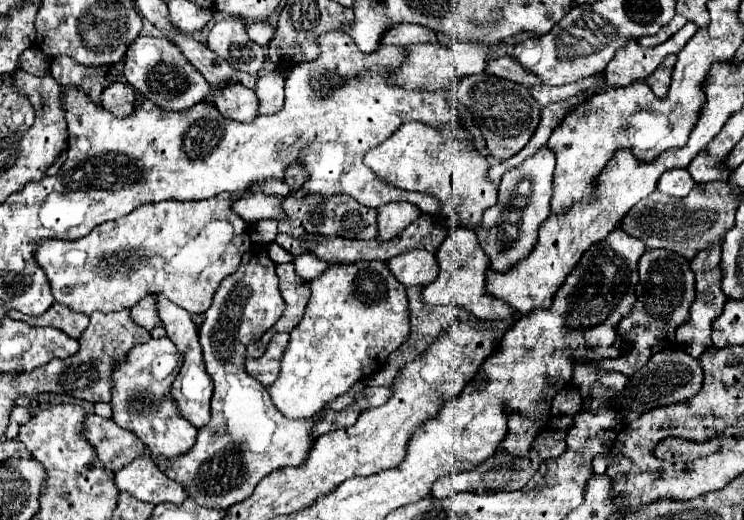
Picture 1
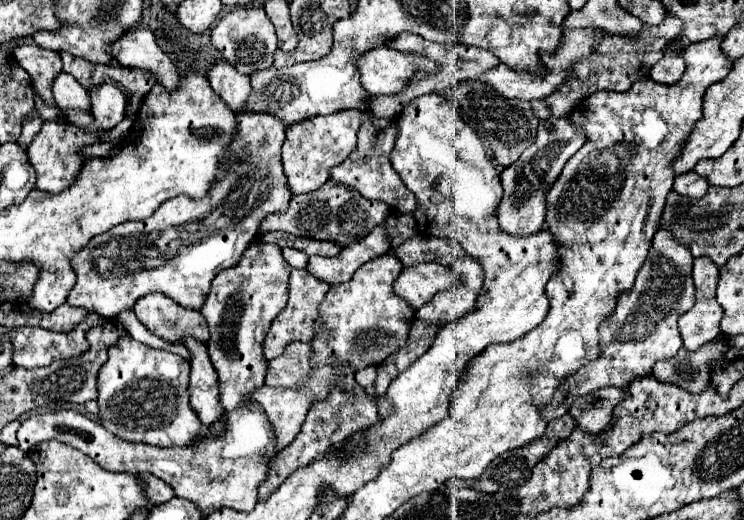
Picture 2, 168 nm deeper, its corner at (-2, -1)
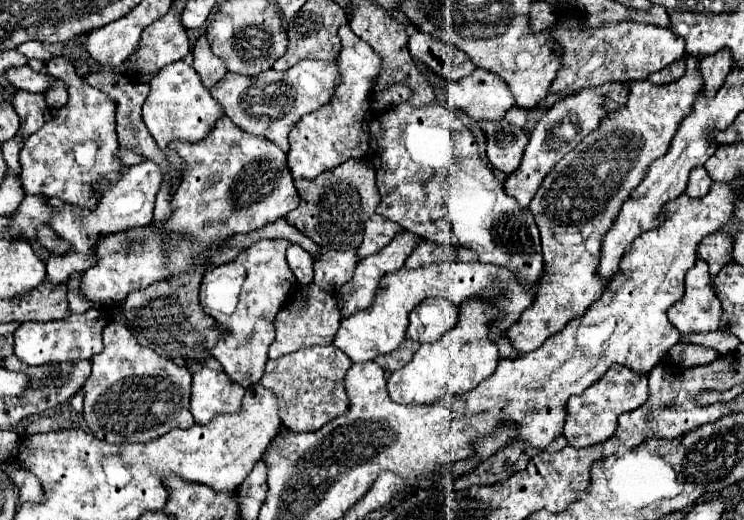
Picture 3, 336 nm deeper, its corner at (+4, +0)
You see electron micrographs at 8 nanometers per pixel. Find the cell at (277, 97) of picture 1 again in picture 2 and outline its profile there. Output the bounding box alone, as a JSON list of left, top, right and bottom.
[66,112,292,318]

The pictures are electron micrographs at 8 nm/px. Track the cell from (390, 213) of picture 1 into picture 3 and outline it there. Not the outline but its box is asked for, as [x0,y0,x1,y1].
[314,251,356,295]

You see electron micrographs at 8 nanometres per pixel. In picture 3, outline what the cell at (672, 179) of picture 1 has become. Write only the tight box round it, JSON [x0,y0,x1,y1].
[686,167,712,197]

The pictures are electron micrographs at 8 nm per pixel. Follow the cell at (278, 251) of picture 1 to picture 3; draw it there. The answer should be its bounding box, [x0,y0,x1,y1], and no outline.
[286,245,314,285]

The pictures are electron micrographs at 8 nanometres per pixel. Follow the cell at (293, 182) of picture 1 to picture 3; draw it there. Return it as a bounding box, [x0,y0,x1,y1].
[288,25,380,179]

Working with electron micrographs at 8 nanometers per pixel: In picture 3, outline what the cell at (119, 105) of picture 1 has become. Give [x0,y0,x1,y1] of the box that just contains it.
[20,57,126,207]

